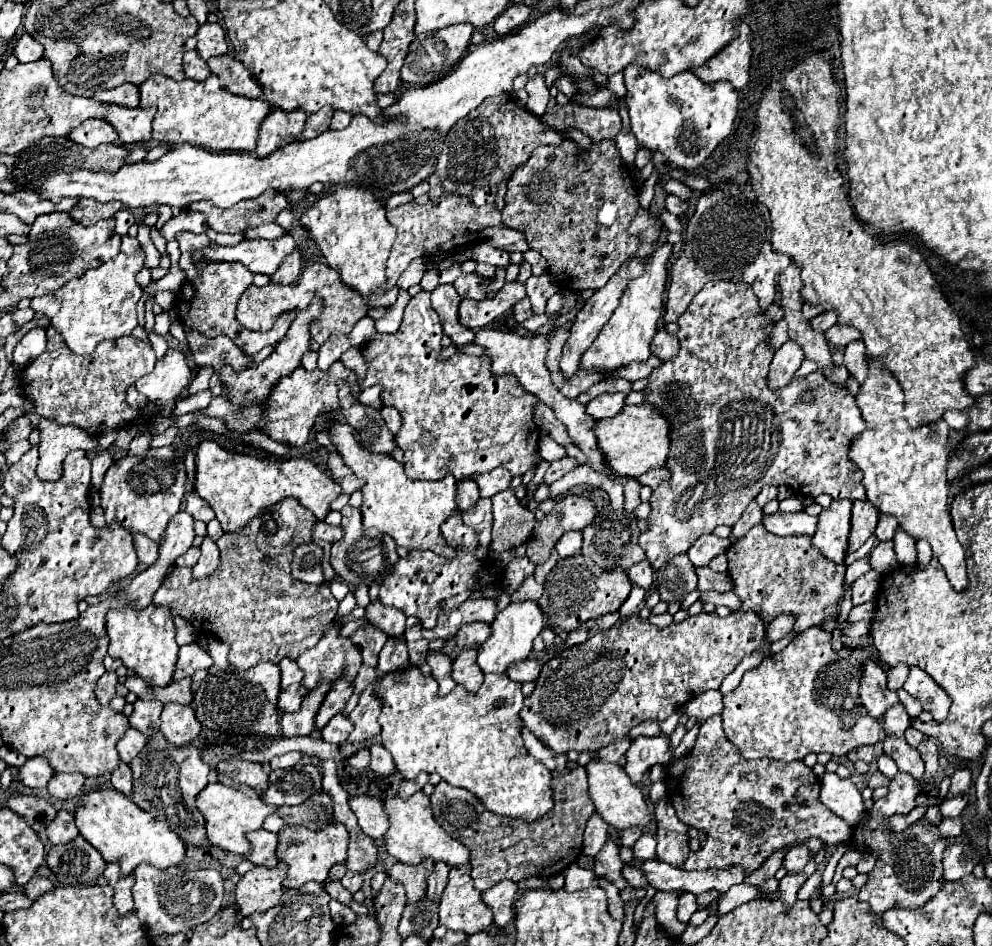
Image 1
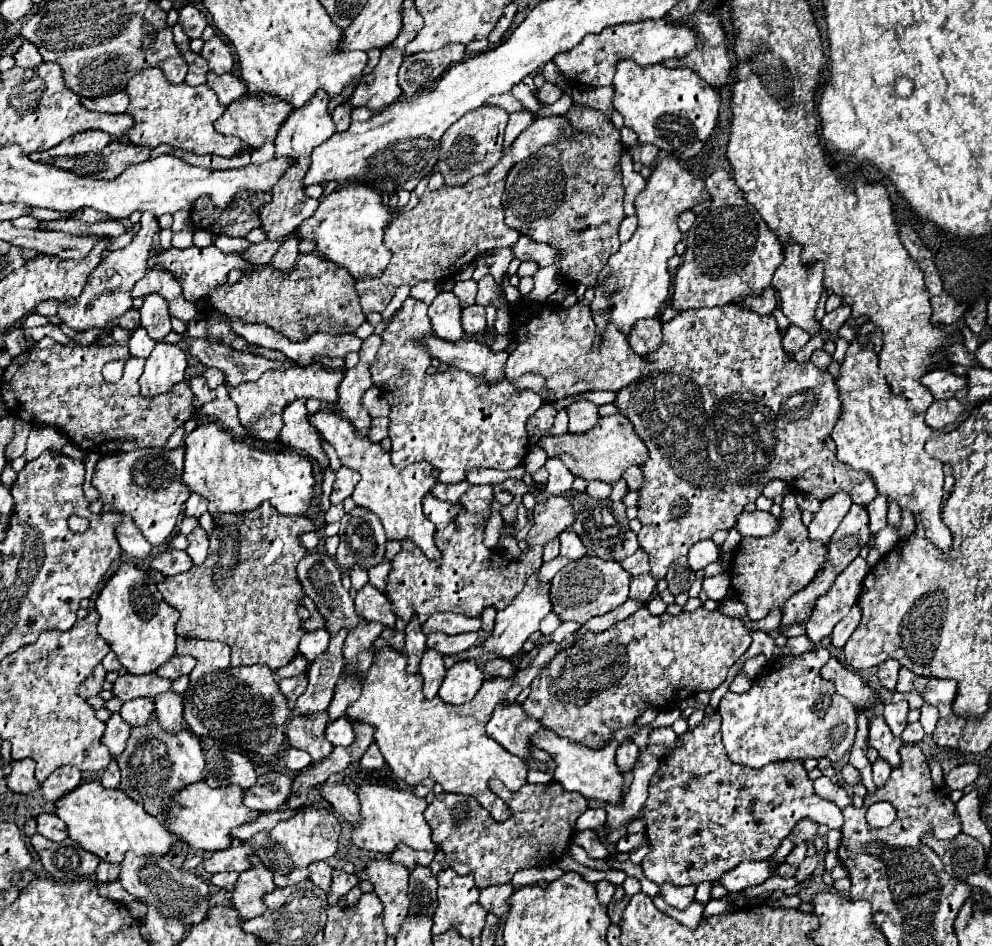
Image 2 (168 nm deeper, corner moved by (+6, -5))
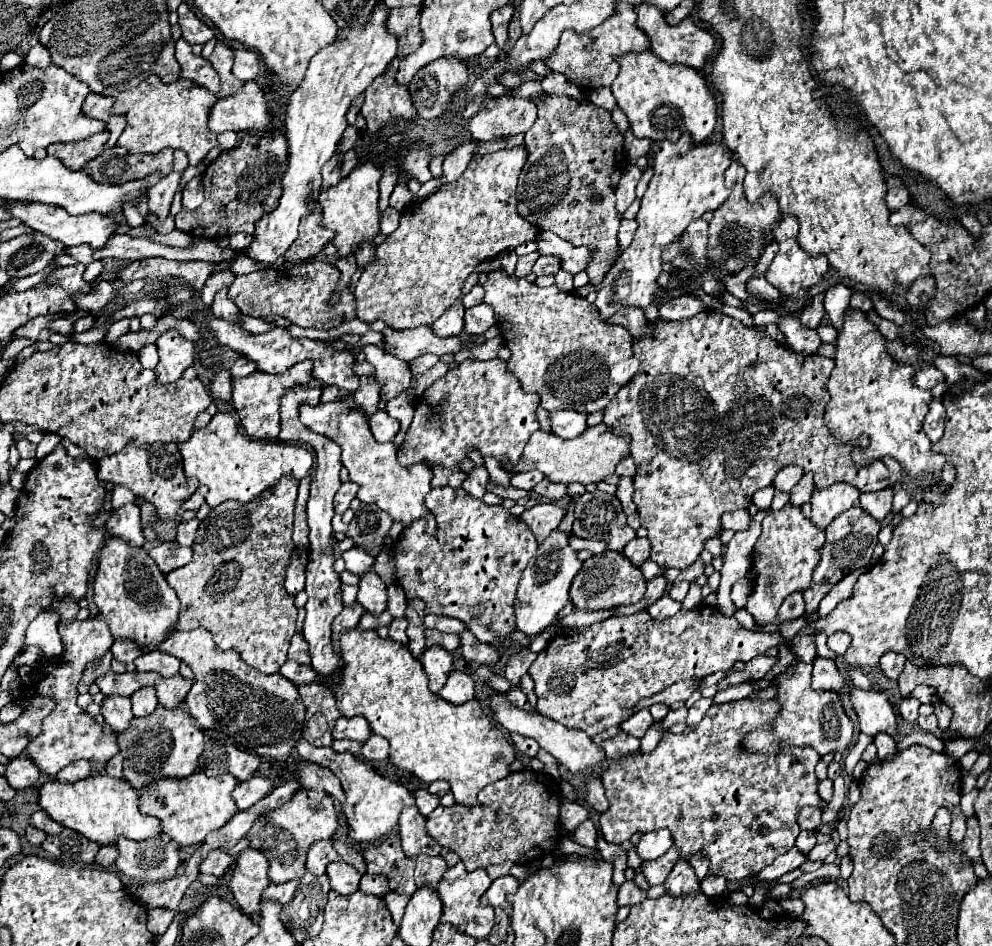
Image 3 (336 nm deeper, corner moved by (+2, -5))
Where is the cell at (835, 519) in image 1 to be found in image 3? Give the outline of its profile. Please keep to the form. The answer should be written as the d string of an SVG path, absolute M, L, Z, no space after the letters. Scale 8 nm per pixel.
M833 483L825 489L815 489L811 497L811 521L819 527L825 529L829 521L837 517L837 513L843 513L845 509L851 509L859 501L859 489L849 485L849 483Z

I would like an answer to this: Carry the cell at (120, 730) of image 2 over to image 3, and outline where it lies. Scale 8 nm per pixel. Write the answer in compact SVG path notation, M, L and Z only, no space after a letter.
M105 697L101 703L101 715L105 717L105 723L113 727L115 733L125 731L129 727L129 721L133 719L131 699L129 697Z

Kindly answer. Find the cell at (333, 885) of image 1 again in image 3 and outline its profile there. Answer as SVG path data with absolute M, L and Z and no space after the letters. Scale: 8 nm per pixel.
M315 841L315 845L309 847L309 853L307 853L307 869L315 875L323 875L325 867L331 861L339 861L339 859L341 855L333 849L331 841Z

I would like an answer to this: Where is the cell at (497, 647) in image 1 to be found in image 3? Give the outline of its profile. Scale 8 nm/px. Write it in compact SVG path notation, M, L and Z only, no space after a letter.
M555 529L543 543L539 543L537 553L523 571L523 577L517 587L515 617L517 629L529 637L539 635L543 629L547 629L557 617L557 613L569 603L569 585L583 567L583 561L577 557L577 551L569 545L569 537L573 537L573 533L563 533Z

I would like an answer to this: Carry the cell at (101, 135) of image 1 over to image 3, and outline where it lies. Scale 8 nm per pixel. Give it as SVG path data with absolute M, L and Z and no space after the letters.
M99 131L99 133L95 133L95 135L91 135L83 141L65 143L65 145L61 145L61 143L49 145L47 155L57 157L69 169L81 171L91 159L95 159L103 151L103 145L105 145L107 137L109 137L107 131Z

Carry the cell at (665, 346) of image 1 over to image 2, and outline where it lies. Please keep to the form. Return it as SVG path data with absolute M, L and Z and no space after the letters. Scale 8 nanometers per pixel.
M639 319L637 325L633 325L629 333L629 345L641 357L647 357L655 349L659 349L661 347L661 323L657 319Z

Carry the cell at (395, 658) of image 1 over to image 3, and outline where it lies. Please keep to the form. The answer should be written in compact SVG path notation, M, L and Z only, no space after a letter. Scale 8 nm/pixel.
M401 617L401 619L393 619L391 625L389 625L389 637L401 645L407 645L407 619Z

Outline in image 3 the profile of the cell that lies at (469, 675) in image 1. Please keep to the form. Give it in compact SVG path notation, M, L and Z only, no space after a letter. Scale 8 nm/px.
M453 671L445 683L445 687L439 691L439 695L449 703L467 703L475 697L475 683L471 675Z

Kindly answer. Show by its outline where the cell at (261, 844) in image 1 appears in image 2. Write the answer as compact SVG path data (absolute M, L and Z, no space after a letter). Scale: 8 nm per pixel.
M233 839L229 849L213 853L209 859L203 861L203 867L209 873L221 873L221 871L241 873L253 865L251 863L253 855L255 855L255 847L251 843L241 841L241 839Z

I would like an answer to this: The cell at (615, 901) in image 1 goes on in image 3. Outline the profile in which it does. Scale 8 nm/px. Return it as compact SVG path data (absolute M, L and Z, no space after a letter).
M601 833L597 835L597 851L601 853L603 859L609 859L615 865L615 873L613 873L613 883L621 885L625 881L625 869L627 869L627 853L619 847L619 845L611 845L607 843Z

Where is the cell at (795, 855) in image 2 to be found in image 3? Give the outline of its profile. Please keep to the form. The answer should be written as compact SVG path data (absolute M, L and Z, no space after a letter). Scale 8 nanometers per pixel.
M801 831L799 837L797 837L795 847L797 847L801 853L807 855L807 853L815 847L815 843L817 843L817 839L815 839L815 831Z

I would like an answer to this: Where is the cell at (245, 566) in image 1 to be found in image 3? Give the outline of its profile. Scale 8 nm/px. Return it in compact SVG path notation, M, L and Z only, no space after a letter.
M285 477L285 481L279 481L273 489L261 493L261 497L253 497L253 501L225 501L217 509L211 509L211 513L199 523L197 537L191 547L191 563L167 575L167 583L175 589L181 601L175 627L179 631L191 631L197 627L209 629L217 647L239 651L243 661L261 673L279 673L281 665L287 661L285 655L295 633L297 607L293 605L293 597L285 591L283 581L291 551L295 549L291 533L297 487L299 481L289 481L289 477Z

